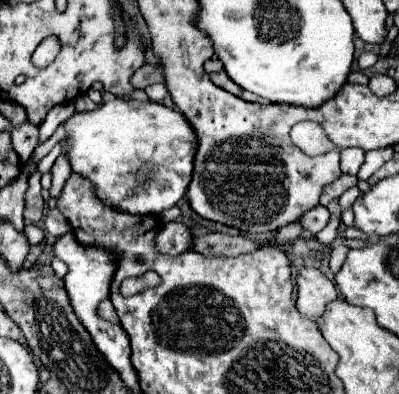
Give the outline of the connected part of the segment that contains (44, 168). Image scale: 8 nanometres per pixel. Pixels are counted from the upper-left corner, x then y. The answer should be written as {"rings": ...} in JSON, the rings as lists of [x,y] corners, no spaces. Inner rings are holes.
{"rings":[[[57,144],[45,158],[41,158],[39,160],[39,166],[37,166],[37,170],[41,172],[41,174],[47,174],[47,172],[51,172],[51,166],[53,166],[53,162],[55,162],[55,158],[61,154],[61,144]]]}

